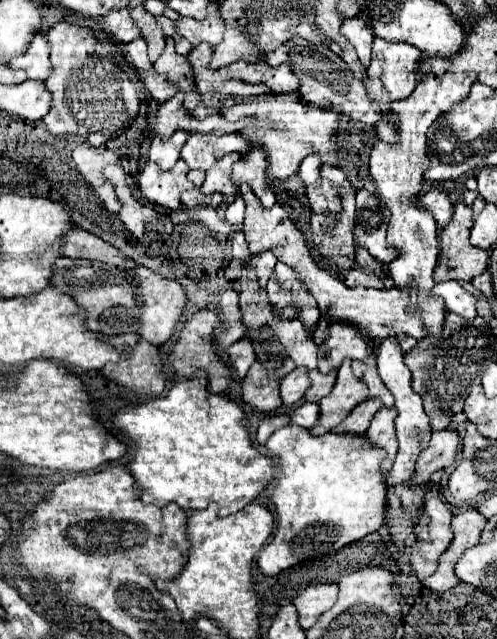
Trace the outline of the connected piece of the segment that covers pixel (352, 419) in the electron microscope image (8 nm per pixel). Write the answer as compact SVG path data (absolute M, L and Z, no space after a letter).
M371 400L371 402L361 402L337 428L337 432L343 432L343 434L357 434L357 436L363 436L369 428L369 422L373 420L375 412L381 408L381 400Z

